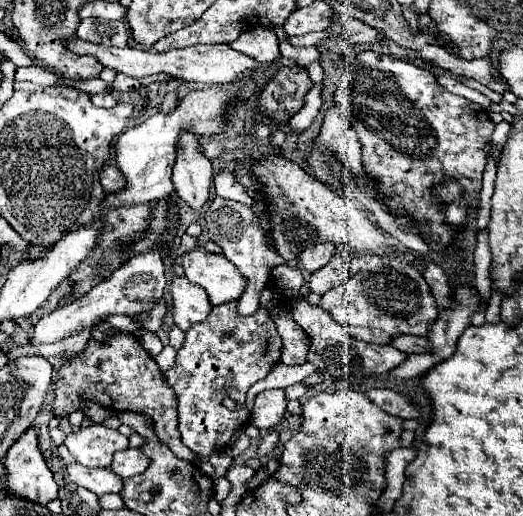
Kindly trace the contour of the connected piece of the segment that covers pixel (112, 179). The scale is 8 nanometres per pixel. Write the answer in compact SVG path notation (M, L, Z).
M108 163L102 169L100 181L102 181L102 187L106 187L106 191L116 191L118 193L118 191L122 191L122 187L126 187L126 177L116 167L116 163Z

